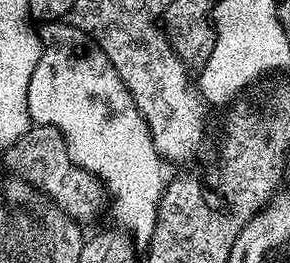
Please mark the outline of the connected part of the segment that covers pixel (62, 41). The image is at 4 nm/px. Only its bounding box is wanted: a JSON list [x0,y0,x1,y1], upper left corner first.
[26,19,165,246]

